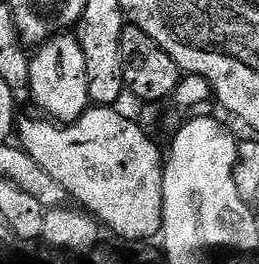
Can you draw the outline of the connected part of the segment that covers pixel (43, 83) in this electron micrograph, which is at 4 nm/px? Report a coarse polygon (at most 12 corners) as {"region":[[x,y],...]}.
{"region":[[72,32],[32,54],[27,93],[54,121],[90,108],[87,59]]}

